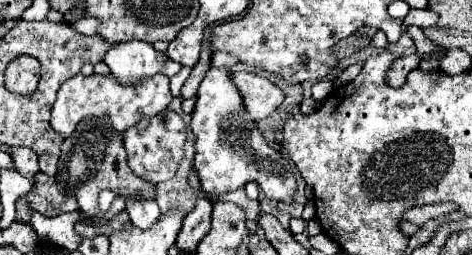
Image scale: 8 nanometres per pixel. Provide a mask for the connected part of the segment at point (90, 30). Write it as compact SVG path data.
M89 17L71 23L71 27L75 27L75 31L79 31L79 33L83 33L83 35L97 35L97 27L99 27L99 25L101 25L99 19L89 19Z

